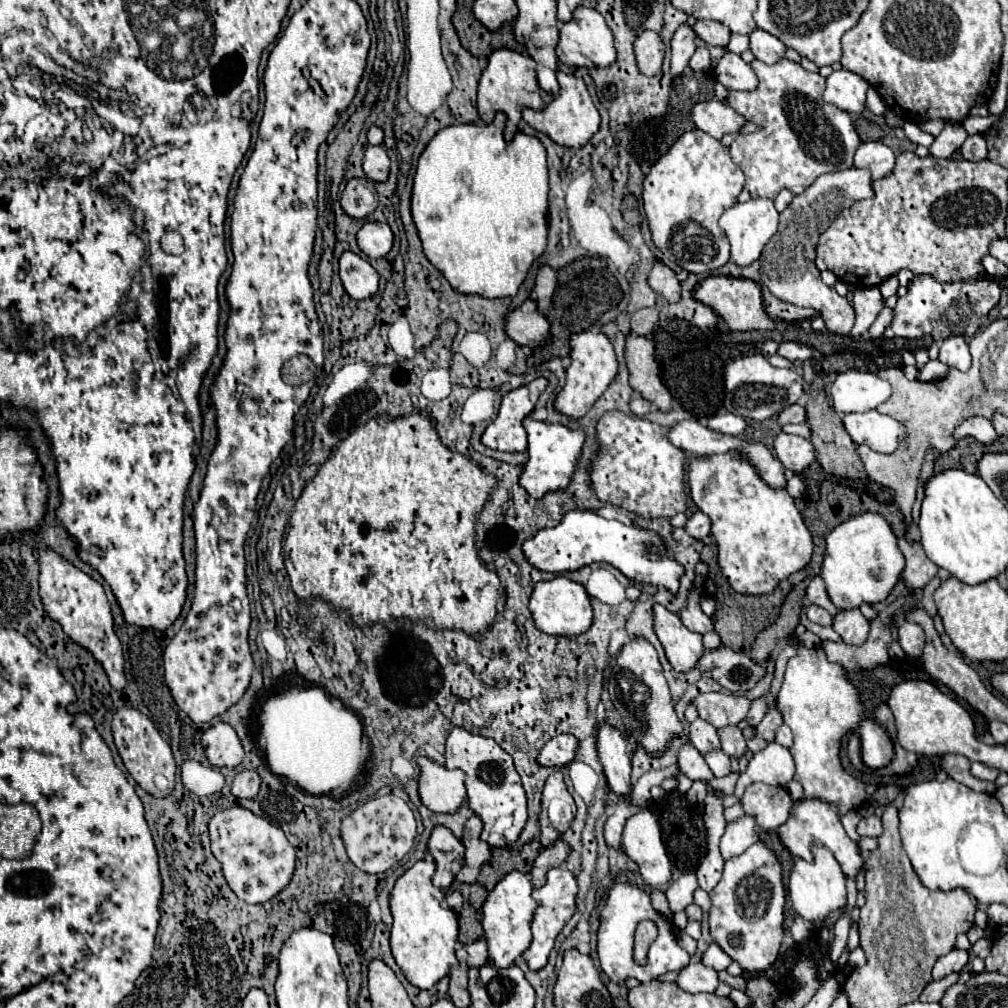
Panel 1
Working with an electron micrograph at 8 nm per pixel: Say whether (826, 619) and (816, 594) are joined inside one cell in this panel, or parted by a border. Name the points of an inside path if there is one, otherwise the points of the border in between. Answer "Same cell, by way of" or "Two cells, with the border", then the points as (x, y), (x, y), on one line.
Two cells, with the border (806, 603), (823, 607), (833, 618)

